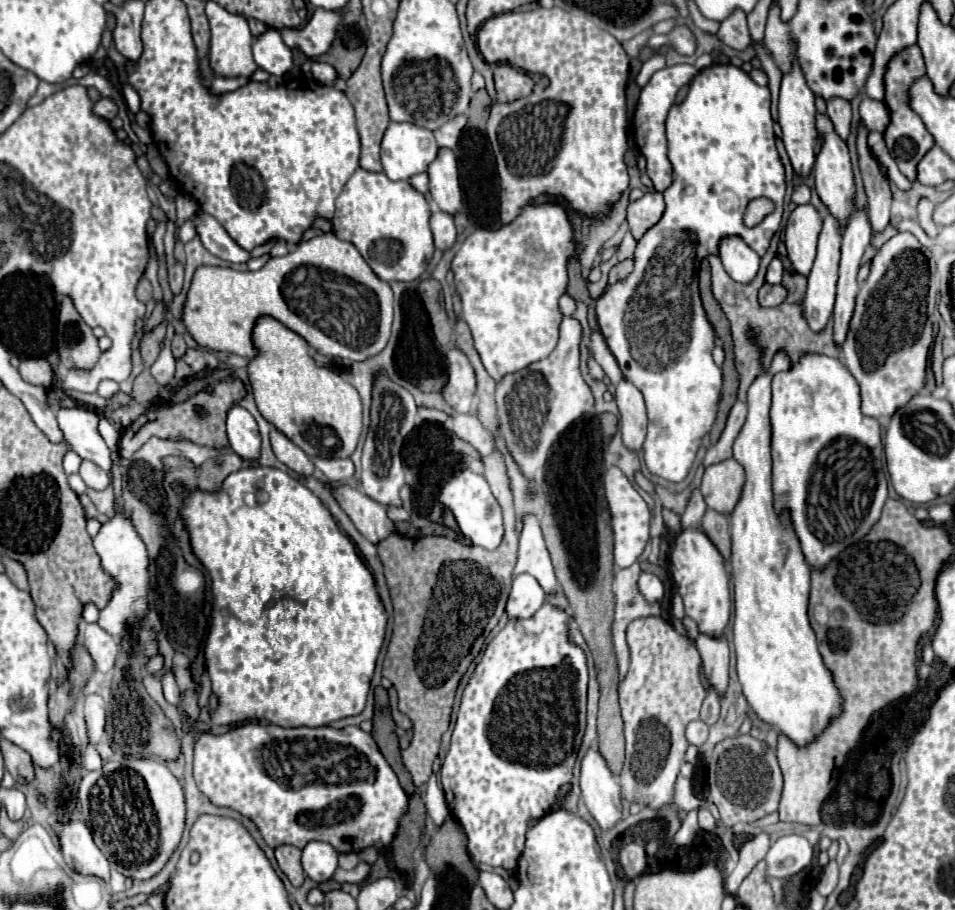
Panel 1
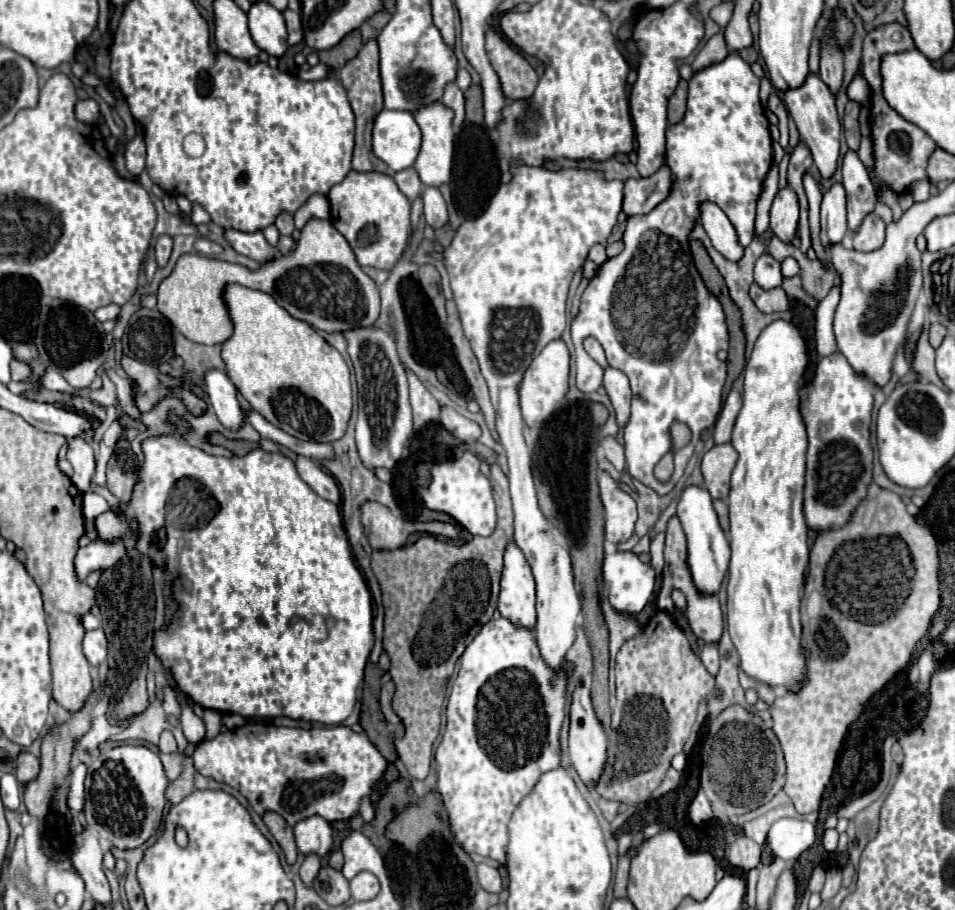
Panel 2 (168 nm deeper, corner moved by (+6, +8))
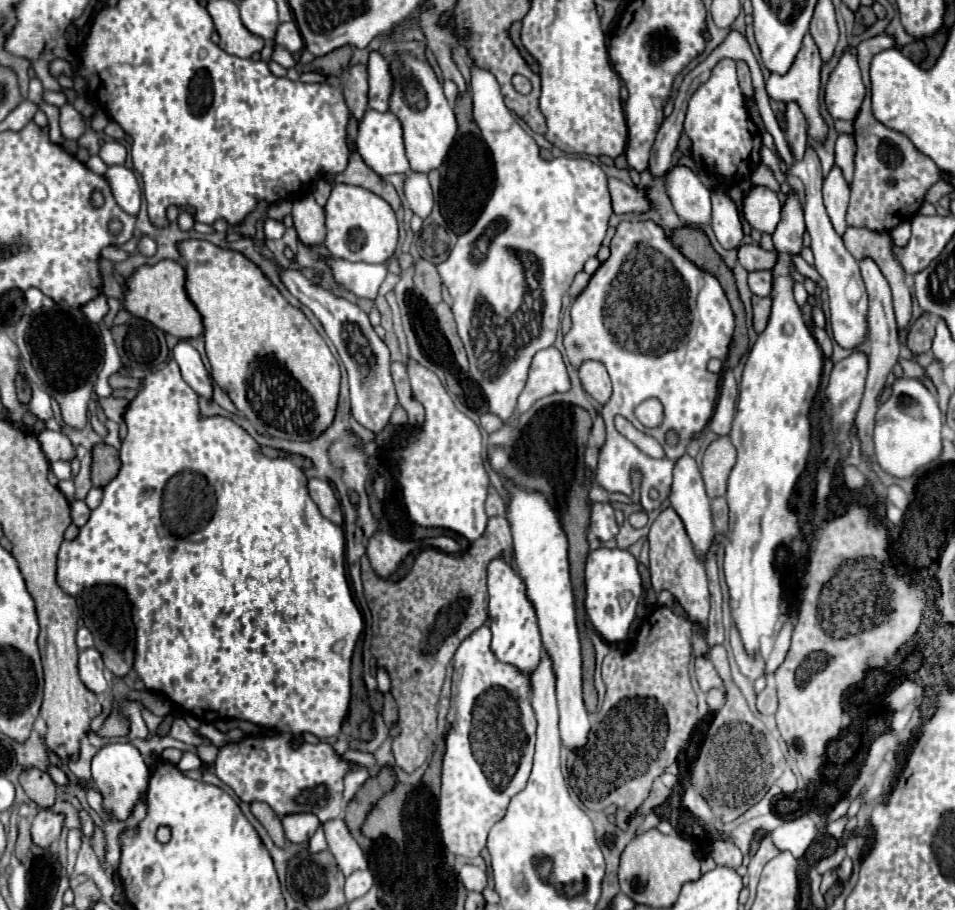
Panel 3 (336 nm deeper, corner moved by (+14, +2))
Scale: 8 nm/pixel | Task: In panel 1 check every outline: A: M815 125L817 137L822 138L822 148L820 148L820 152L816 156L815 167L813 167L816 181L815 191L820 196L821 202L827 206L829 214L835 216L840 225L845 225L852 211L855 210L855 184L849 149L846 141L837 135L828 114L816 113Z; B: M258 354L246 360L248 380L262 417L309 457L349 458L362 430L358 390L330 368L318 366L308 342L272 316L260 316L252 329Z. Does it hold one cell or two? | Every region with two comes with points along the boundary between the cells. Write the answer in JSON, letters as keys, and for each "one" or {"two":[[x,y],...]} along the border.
{"A":"one","B":"one"}

